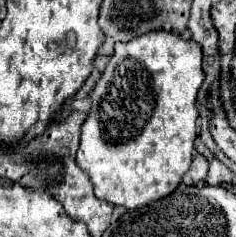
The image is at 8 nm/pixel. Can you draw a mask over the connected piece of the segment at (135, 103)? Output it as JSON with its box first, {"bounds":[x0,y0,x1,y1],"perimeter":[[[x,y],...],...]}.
{"bounds":[77,29,203,209],"perimeter":[[[159,29],[115,45],[115,53],[89,95],[93,107],[83,123],[81,145],[77,151],[77,165],[89,175],[99,199],[125,209],[139,209],[177,189],[193,157],[199,117],[197,93],[203,81],[203,51],[193,39],[187,41],[175,33]]]}

